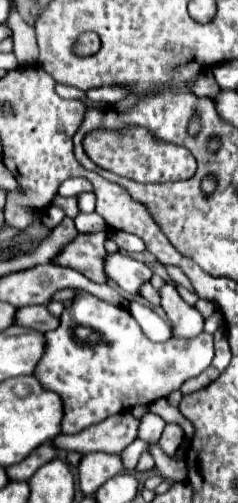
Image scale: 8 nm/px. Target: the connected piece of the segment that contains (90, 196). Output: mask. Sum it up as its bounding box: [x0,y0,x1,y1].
[78,192,96,213]

